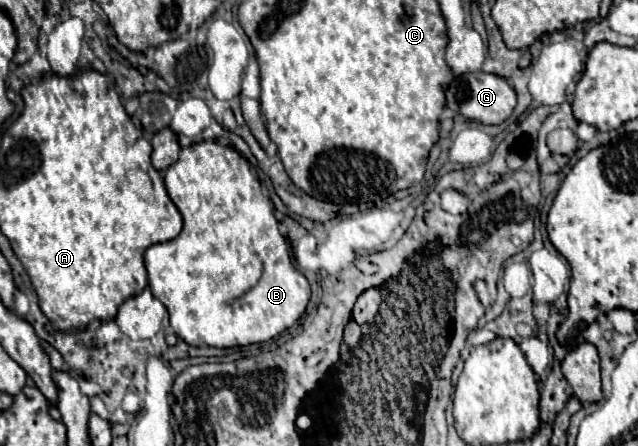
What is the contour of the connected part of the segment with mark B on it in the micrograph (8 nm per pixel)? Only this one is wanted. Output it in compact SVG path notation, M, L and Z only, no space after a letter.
M204 140L180 150L180 158L164 172L164 184L184 218L184 228L174 240L150 246L144 264L150 290L168 308L176 336L190 346L232 348L266 342L290 328L306 310L310 284L294 268L286 238L278 230L272 202L262 194L246 158L234 148Z

